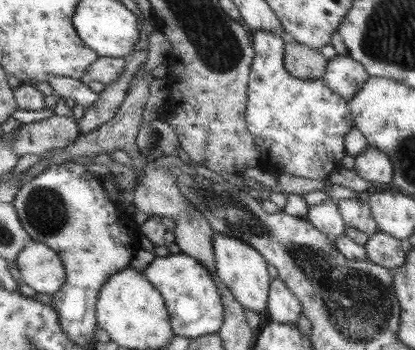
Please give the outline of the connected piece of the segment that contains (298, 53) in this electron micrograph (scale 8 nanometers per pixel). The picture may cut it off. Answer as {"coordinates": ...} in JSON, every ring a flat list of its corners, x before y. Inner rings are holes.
{"coordinates":[[288,40,284,44,284,67,296,79,319,80,325,75,328,60,318,50]]}

